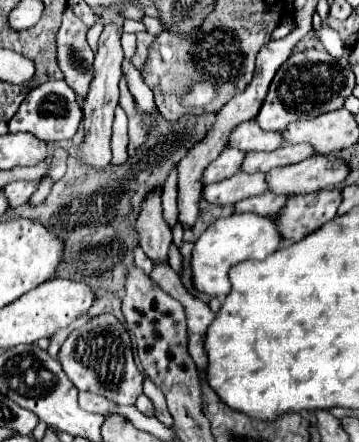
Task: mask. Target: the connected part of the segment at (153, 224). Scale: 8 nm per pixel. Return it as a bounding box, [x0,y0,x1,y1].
[135,187,171,261]

